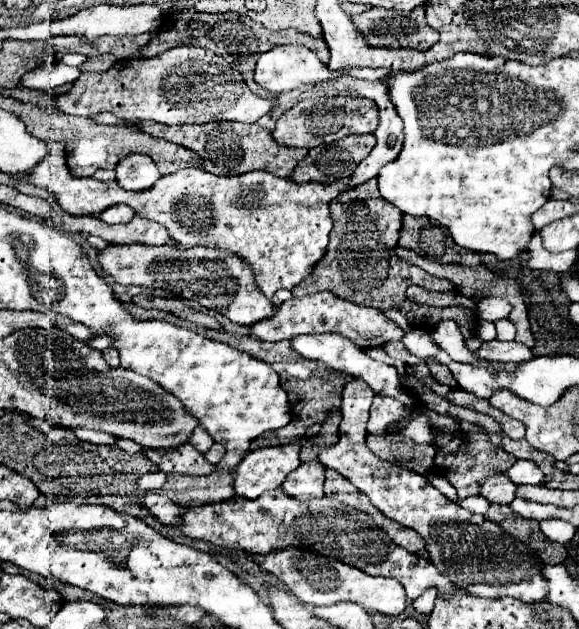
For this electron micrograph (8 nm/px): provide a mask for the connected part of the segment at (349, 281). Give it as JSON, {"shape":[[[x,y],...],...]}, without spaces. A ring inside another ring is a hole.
{"shape":[[[376,178],[356,188],[350,188],[342,192],[338,200],[332,200],[330,218],[334,222],[334,228],[330,232],[326,256],[314,266],[314,272],[310,272],[310,276],[302,280],[302,284],[296,284],[292,288],[294,296],[306,296],[306,294],[330,290],[336,296],[350,300],[354,304],[368,304],[372,308],[400,308],[400,312],[408,318],[408,322],[412,322],[414,328],[422,328],[426,332],[434,330],[442,320],[454,320],[466,338],[472,336],[474,318],[464,316],[462,308],[458,306],[430,308],[430,306],[414,304],[412,300],[406,298],[406,288],[412,284],[424,286],[426,290],[444,290],[444,292],[454,290],[454,284],[444,278],[442,280],[434,278],[428,272],[410,266],[408,262],[402,262],[394,254],[398,232],[402,228],[402,212],[398,212],[398,208],[394,208],[394,204],[390,204],[388,200],[382,200]],[[372,260],[380,260],[380,262],[372,262]],[[402,300],[406,300],[404,306]]]}

